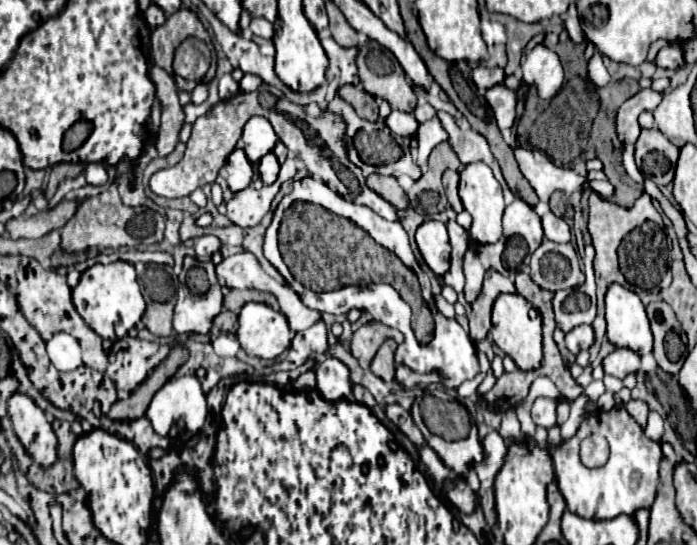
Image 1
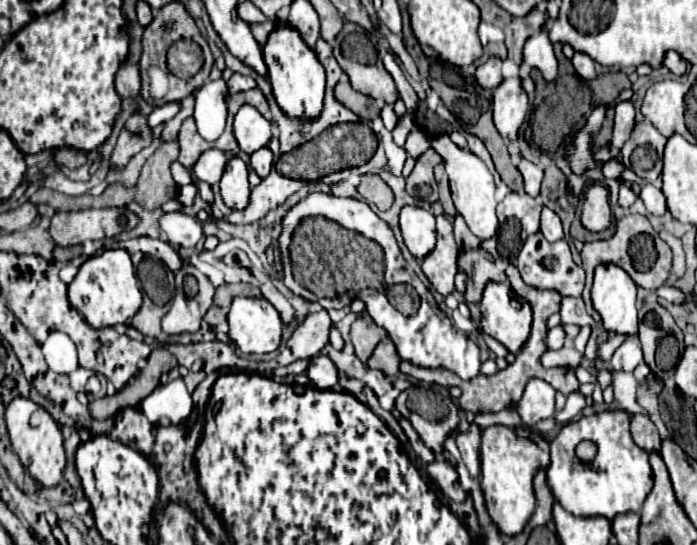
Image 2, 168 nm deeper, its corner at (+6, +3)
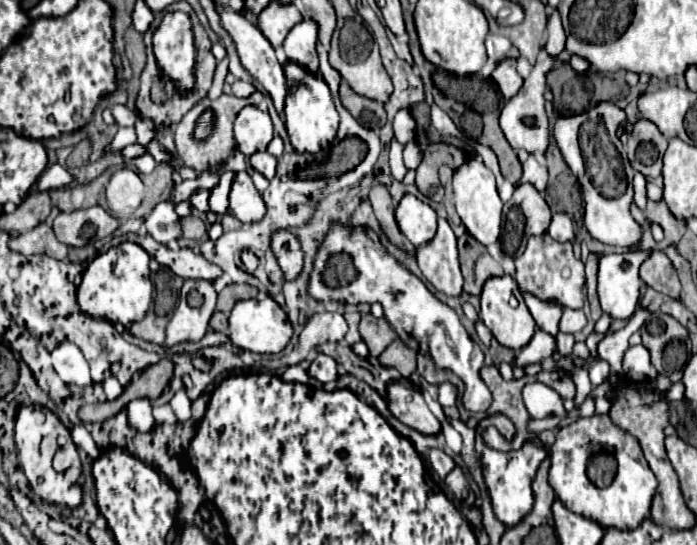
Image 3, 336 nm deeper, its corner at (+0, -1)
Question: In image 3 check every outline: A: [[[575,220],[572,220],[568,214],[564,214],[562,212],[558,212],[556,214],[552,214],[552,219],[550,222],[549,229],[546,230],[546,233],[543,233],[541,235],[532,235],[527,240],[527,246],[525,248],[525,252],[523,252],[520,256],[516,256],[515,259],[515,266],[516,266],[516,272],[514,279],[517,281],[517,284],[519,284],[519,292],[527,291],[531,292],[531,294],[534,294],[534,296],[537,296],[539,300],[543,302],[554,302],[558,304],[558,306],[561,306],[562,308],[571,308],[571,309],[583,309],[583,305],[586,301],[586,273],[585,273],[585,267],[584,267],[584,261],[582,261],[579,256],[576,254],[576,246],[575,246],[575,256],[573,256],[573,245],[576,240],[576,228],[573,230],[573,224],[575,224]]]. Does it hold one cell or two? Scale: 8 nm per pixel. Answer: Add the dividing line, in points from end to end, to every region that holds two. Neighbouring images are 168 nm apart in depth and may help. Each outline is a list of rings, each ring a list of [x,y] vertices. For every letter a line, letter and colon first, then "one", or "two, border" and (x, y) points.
A: two, border (546, 233), (557, 241), (571, 240), (573, 242)

